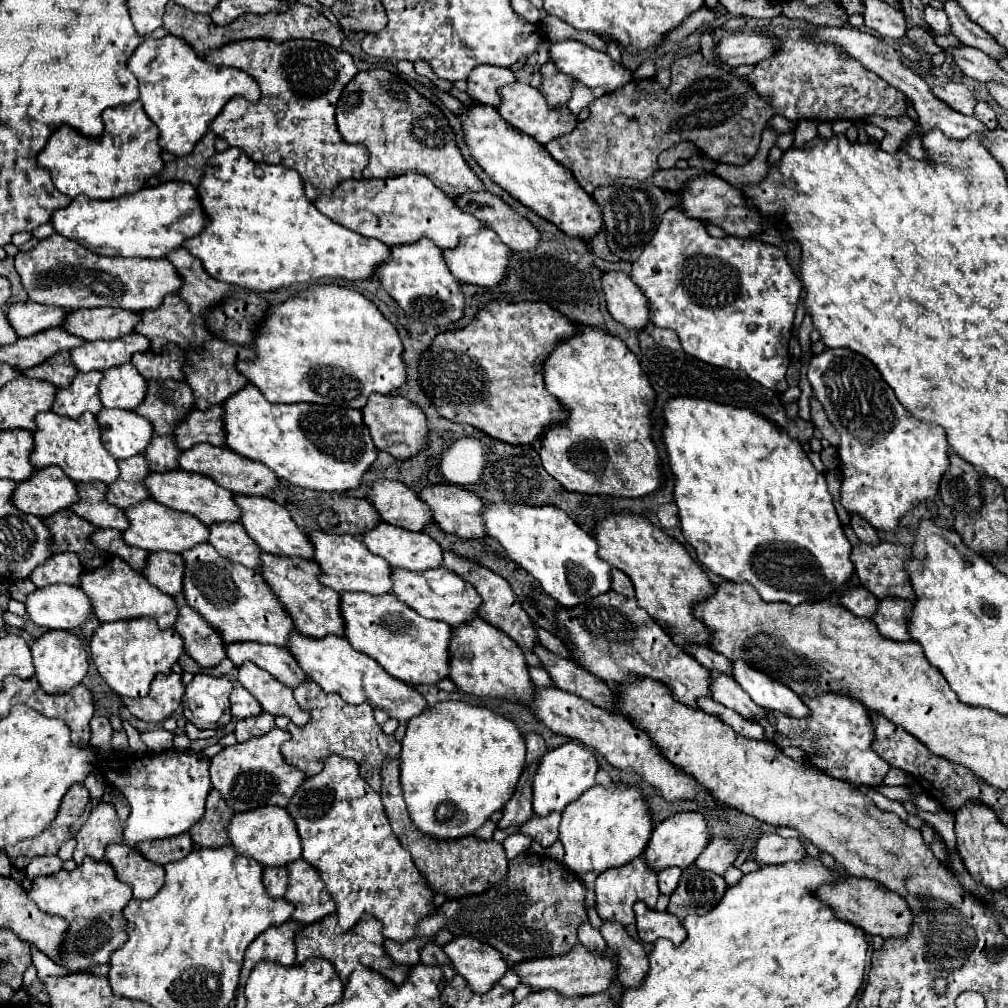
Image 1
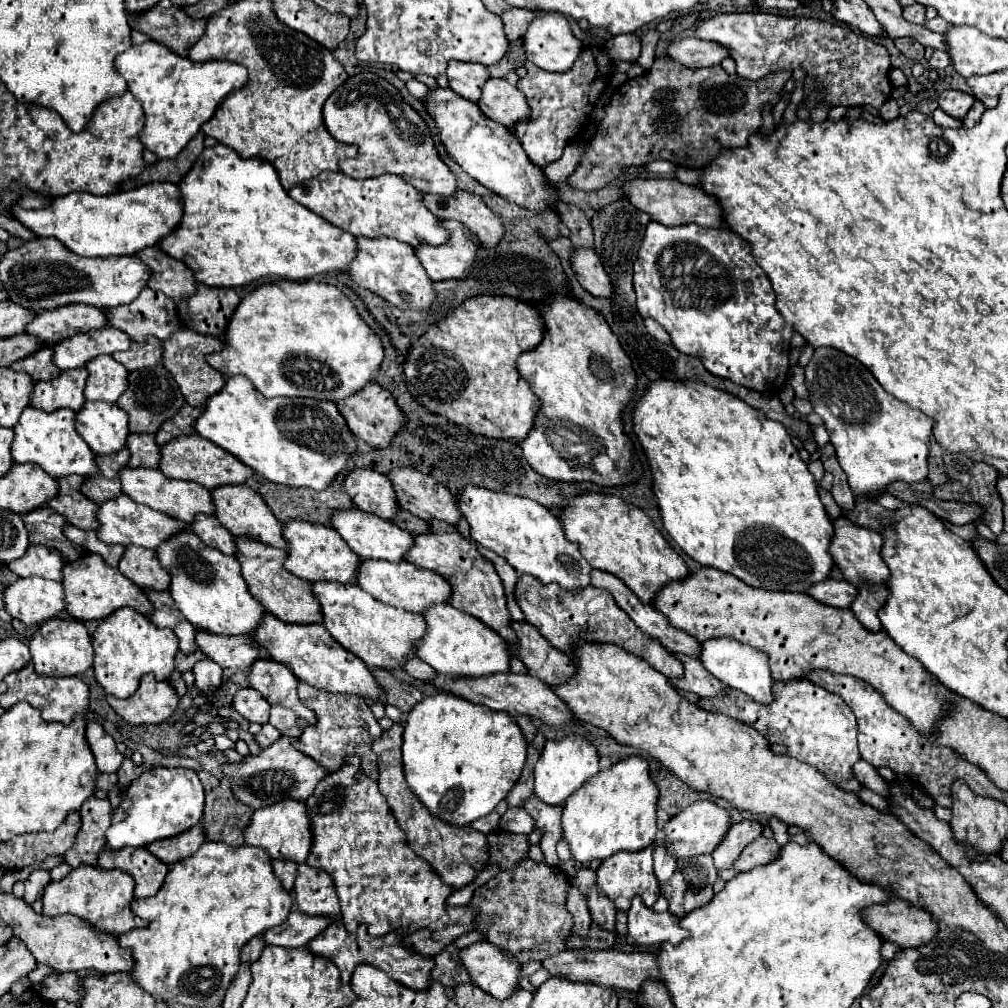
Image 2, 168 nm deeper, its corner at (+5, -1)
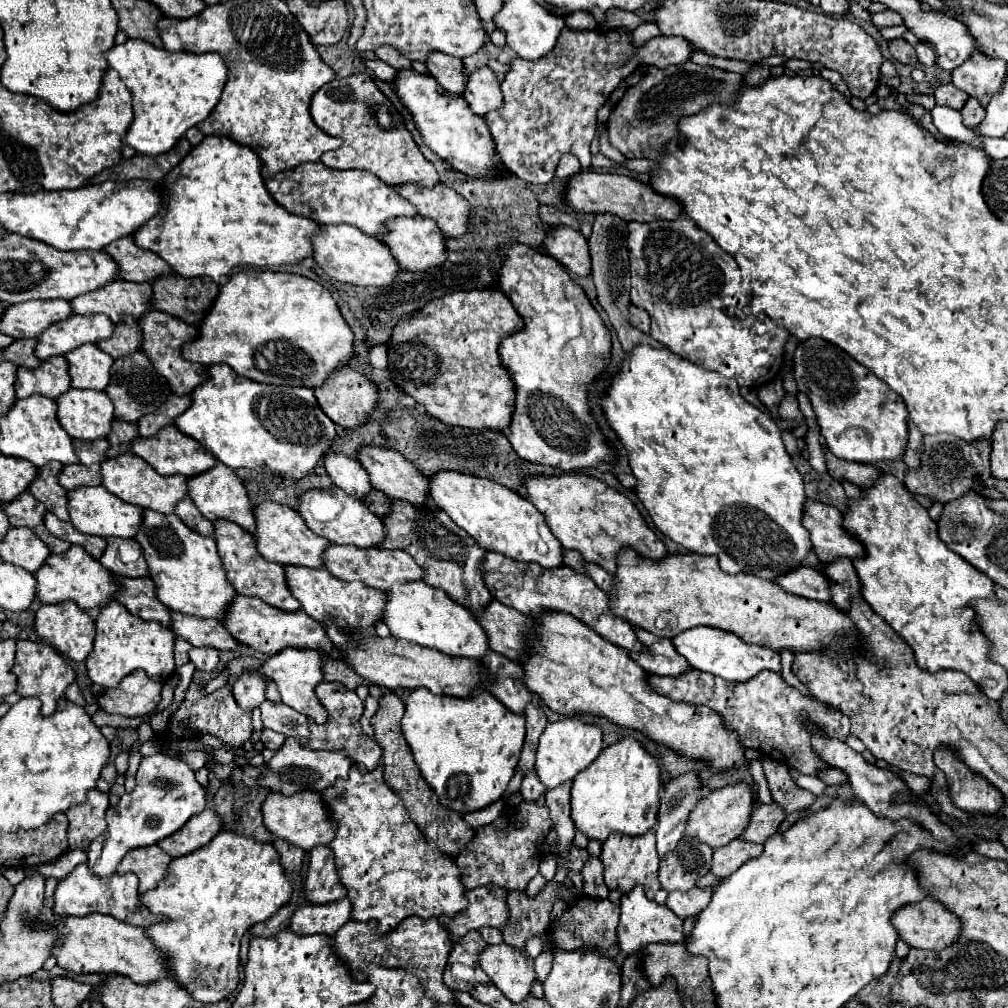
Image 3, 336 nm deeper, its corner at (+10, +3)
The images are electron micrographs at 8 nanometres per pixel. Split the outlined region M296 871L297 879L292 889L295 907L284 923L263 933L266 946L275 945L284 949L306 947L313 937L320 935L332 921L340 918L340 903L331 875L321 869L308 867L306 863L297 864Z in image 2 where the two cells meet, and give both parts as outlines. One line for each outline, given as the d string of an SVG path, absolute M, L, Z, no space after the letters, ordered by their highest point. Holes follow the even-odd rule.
M297 864L297 879L292 889L295 909L310 917L340 918L340 903L329 873Z
M293 908L287 920L277 927L272 927L263 933L265 945L275 945L284 949L306 947L307 943L320 935L334 919L327 917L310 917Z

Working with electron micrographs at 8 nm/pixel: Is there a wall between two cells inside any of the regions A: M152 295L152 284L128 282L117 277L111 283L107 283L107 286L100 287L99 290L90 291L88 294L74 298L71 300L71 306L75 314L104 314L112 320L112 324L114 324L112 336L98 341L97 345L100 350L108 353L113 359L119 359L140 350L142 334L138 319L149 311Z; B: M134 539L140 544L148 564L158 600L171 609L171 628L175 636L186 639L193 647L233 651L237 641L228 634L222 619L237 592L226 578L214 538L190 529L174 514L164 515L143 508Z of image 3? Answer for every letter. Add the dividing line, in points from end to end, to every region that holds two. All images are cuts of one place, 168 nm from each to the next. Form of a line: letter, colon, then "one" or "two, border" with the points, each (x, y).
A: two, border (137, 320), (134, 317), (125, 316), (120, 322), (114, 324)
B: two, border (171, 611), (177, 610), (180, 613), (193, 614), (201, 618), (216, 618), (221, 622)

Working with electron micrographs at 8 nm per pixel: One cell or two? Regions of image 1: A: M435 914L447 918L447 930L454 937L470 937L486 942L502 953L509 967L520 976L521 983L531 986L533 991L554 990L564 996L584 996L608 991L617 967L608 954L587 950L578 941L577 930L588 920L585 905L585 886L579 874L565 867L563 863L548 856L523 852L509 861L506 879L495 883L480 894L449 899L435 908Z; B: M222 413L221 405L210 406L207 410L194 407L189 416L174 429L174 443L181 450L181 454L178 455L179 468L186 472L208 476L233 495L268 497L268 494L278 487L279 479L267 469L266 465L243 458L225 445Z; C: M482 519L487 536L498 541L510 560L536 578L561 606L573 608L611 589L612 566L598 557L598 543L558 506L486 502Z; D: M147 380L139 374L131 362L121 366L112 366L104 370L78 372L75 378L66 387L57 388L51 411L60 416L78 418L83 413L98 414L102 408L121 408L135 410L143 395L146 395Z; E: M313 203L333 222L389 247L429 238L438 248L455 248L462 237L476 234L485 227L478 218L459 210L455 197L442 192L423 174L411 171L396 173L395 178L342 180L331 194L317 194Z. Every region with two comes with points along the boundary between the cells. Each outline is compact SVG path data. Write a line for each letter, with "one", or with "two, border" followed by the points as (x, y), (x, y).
A: two, border (579, 943), (576, 943), (565, 953), (533, 957), (512, 966)
B: two, border (225, 445), (199, 442), (181, 451)
C: one
D: two, border (101, 371), (97, 394), (103, 407)
E: one

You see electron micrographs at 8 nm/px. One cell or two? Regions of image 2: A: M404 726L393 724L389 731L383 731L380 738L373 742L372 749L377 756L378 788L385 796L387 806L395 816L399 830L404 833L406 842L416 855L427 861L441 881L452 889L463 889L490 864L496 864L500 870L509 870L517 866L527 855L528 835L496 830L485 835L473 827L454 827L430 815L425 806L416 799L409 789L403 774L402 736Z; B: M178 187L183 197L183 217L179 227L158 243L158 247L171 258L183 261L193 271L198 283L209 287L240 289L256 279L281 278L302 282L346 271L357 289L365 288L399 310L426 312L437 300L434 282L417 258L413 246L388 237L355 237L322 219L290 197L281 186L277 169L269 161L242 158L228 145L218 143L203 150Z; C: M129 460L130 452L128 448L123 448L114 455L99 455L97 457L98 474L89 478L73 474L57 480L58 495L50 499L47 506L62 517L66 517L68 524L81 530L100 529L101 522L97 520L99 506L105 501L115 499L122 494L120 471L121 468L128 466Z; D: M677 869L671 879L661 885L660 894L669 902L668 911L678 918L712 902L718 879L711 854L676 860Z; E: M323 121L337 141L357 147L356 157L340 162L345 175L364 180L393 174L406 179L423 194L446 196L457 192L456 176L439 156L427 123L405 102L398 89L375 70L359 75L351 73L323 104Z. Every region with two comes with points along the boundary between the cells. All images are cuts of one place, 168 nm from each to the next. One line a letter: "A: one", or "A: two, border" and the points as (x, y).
A: two, border (486, 835), (488, 850), (489, 864)
B: two, border (357, 237), (356, 253), (346, 270)
C: two, border (86, 478), (80, 490), (98, 506)
D: one
E: one

